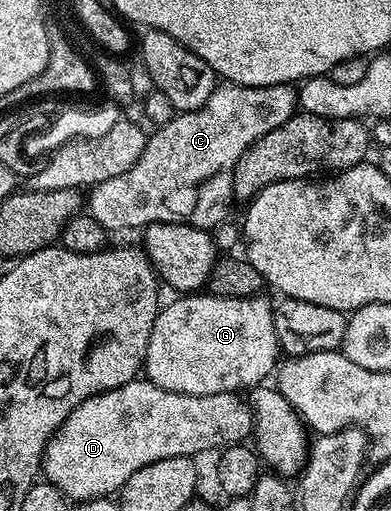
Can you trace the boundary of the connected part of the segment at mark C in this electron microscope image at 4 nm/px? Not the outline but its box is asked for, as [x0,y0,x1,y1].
[88,81,299,231]

